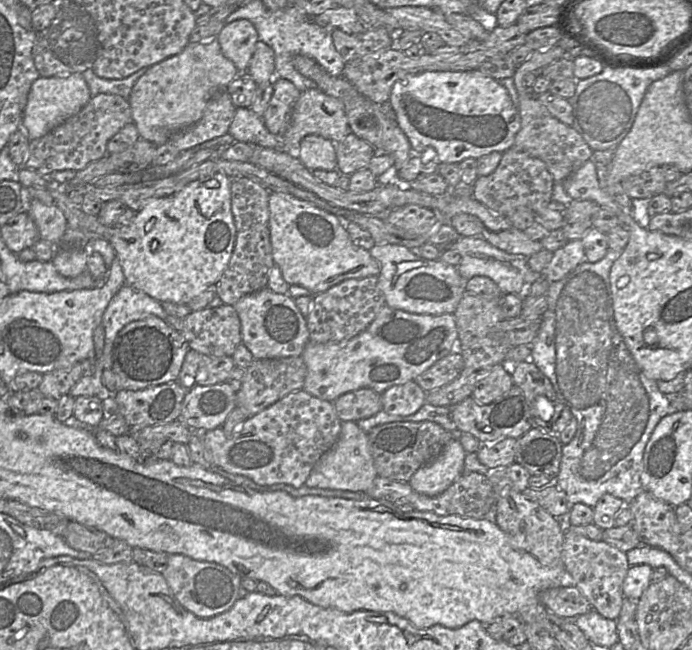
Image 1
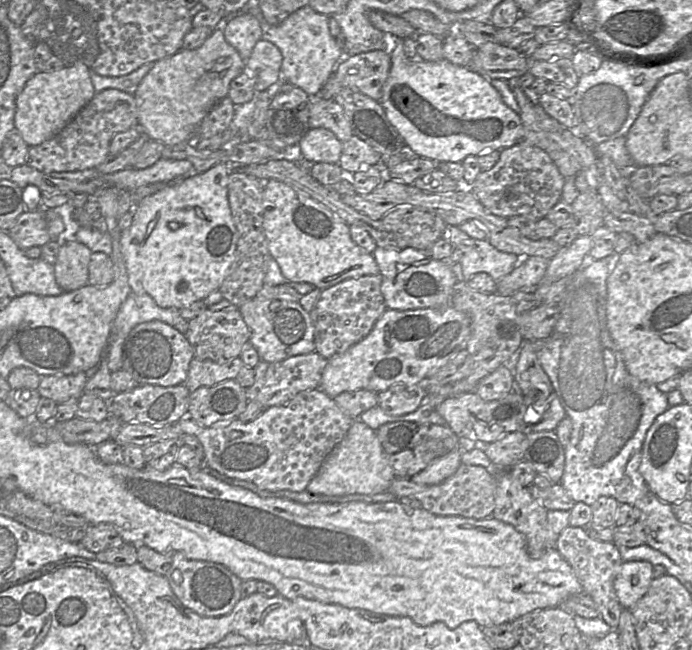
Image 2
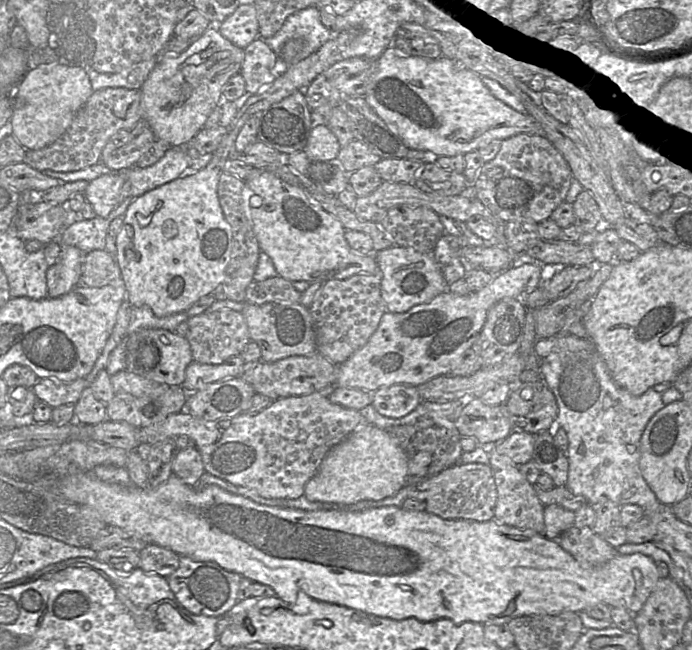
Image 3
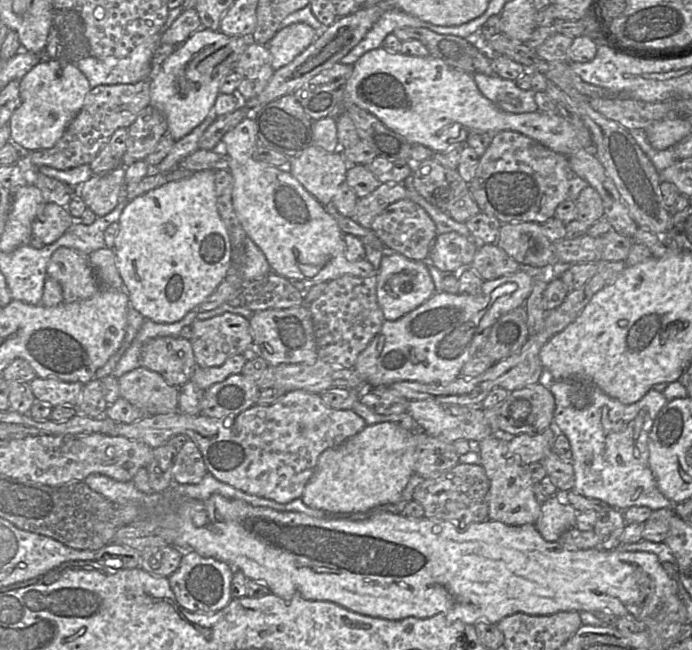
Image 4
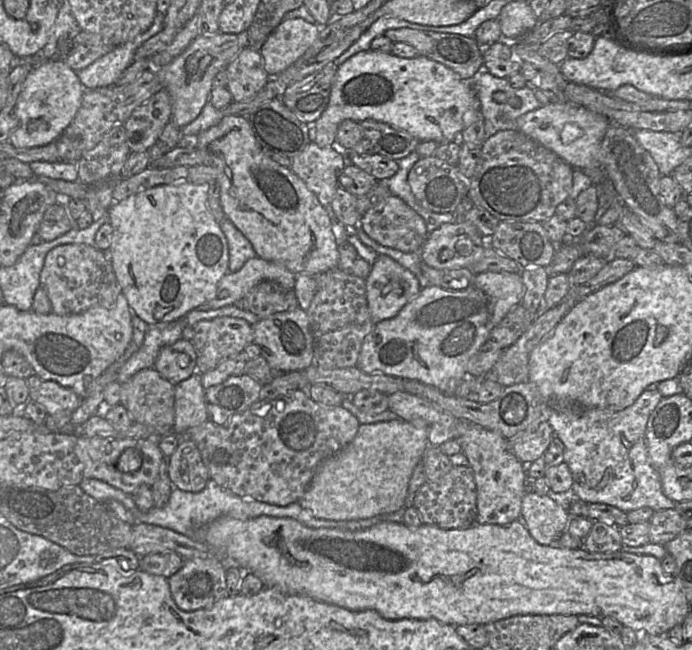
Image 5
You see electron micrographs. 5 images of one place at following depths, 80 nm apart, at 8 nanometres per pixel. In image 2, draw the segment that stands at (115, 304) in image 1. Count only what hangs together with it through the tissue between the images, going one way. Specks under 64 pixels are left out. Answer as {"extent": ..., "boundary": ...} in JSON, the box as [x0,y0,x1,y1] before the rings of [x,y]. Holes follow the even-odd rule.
{"extent":[107,292,182,372],"boundary":[[[130,292],[120,306],[112,323],[107,346],[107,364],[110,372],[122,369],[124,342],[129,332],[138,324],[159,320],[175,325],[182,318],[179,309],[159,307],[148,294]]]}

